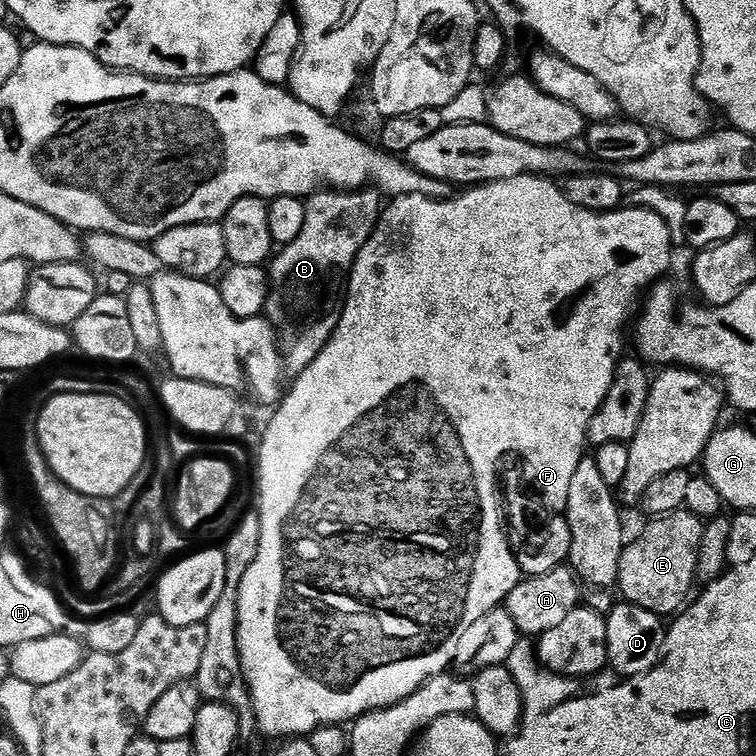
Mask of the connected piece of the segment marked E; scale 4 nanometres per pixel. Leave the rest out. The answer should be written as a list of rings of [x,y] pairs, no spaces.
[[[681,510],[653,519],[651,523],[633,544],[631,541],[625,547],[620,559],[618,592],[627,603],[642,606],[642,610],[650,610],[655,616],[668,618],[679,613],[693,595],[692,583],[698,580],[698,550],[705,521],[693,512]]]

